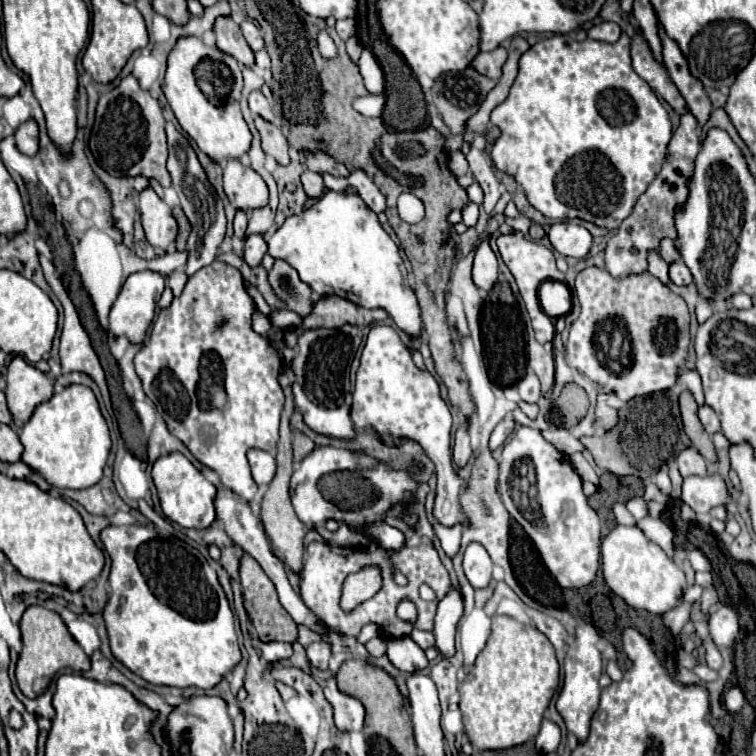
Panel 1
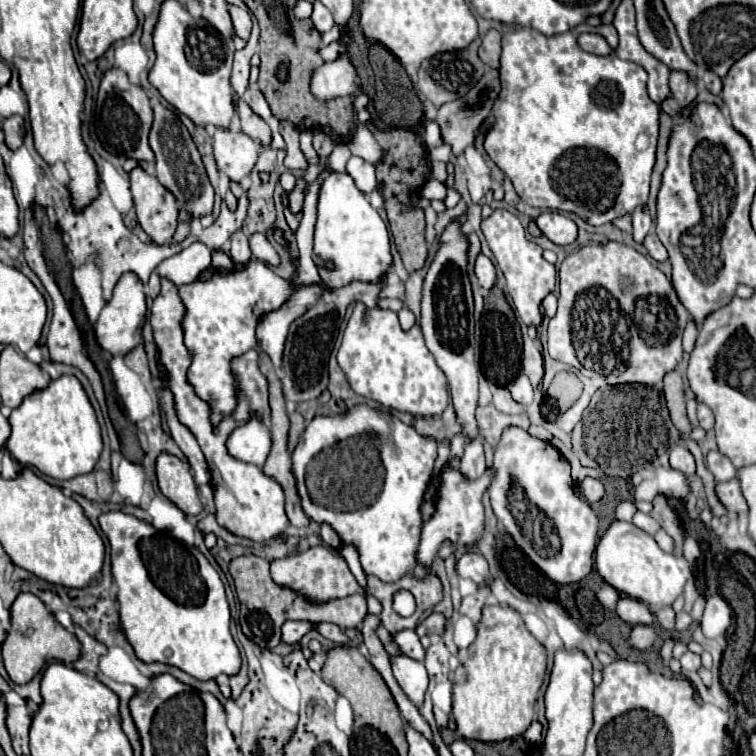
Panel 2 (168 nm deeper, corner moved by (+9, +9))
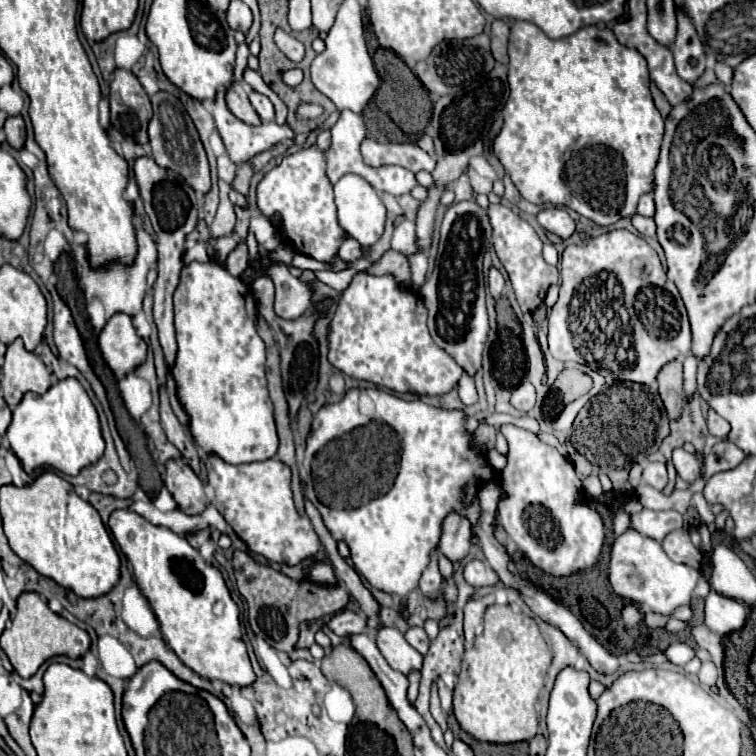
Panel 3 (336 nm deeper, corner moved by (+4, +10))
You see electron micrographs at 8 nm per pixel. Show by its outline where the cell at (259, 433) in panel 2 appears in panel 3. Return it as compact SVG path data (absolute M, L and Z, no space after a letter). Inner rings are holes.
M192 262L182 268L180 284L174 292L174 326L178 340L178 358L172 368L178 398L186 412L190 412L190 432L194 442L208 454L218 454L228 464L262 462L276 454L278 434L272 414L272 402L266 388L264 372L264 342L256 332L256 300L250 294L252 288L232 276L218 262Z

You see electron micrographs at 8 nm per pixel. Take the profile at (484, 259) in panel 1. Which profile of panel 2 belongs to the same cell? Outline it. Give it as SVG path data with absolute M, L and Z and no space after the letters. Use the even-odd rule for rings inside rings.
M485 255L477 257L475 273L477 273L479 283L481 283L483 289L491 289L495 285L495 267L493 267L493 263Z

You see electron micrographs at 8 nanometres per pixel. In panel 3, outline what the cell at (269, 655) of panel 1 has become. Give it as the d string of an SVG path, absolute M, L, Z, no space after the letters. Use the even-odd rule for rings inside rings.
M344 610L332 616L332 620L328 622L328 628L338 636L350 636L350 634L366 632L366 620L360 614Z

